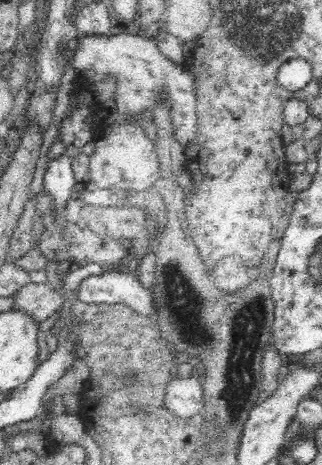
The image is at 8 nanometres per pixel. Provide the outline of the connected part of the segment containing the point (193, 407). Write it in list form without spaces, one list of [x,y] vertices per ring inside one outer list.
[[[172,379],[167,382],[164,405],[176,417],[189,419],[203,412],[204,389],[202,379]]]

